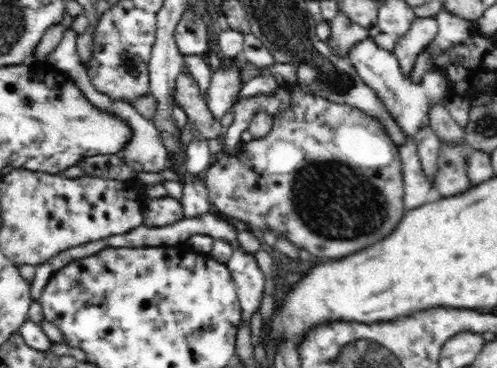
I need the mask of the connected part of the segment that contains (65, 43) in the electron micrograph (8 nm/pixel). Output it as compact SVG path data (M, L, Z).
M71 28L68 30L65 29L59 46L53 54L49 55L48 63L50 67L57 72L64 72L69 75L86 98L92 104L95 104L95 107L112 113L112 99L95 89L95 86L91 84L85 66L81 64L79 60L79 53L77 53L77 36Z

